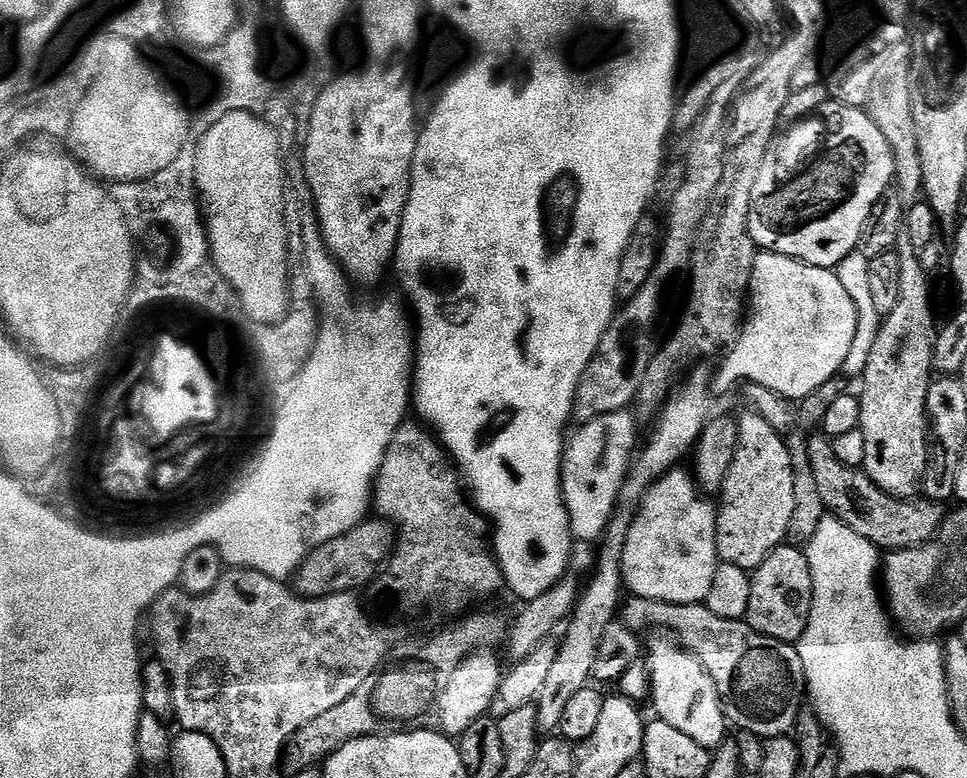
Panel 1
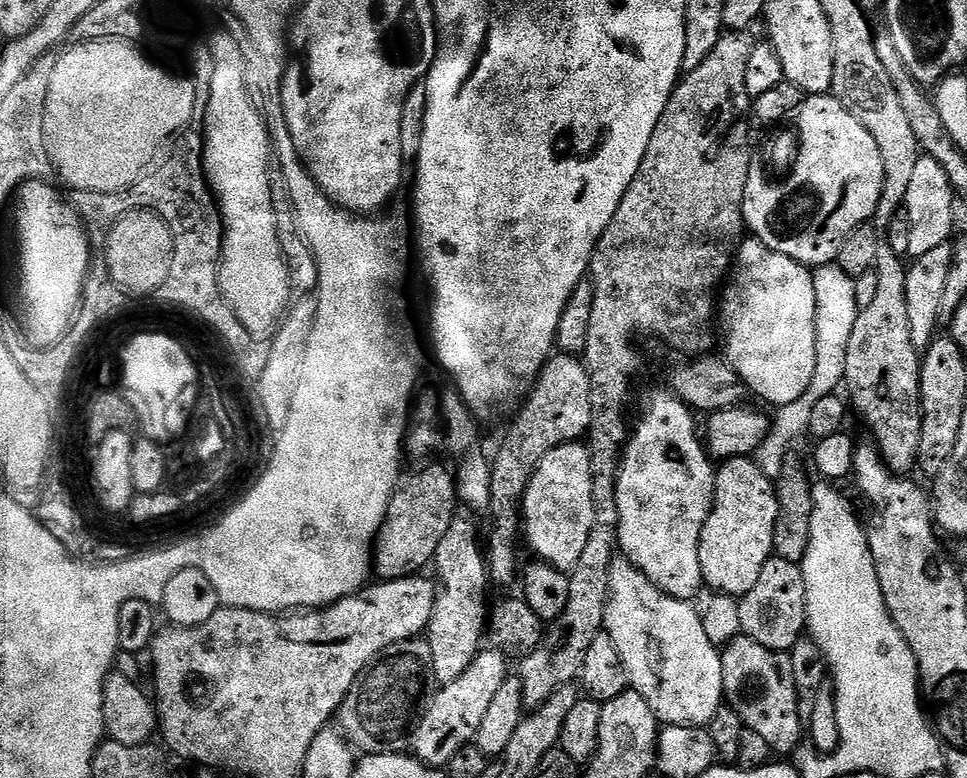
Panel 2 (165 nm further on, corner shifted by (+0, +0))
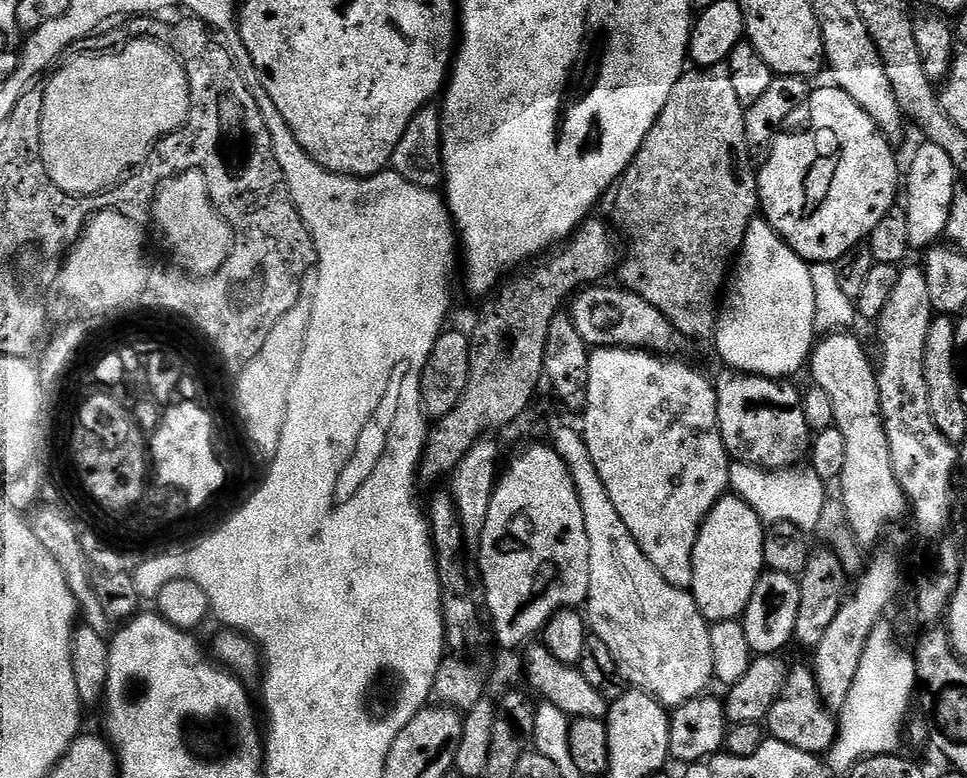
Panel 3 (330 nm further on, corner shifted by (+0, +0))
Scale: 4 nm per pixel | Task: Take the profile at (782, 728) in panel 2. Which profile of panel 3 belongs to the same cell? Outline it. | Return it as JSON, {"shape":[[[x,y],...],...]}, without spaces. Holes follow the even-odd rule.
{"shape":[[[793,667],[789,671],[783,694],[768,711],[766,728],[771,739],[786,742],[786,746],[794,746],[798,750],[826,754],[832,749],[836,741],[838,720],[826,707],[824,697],[820,695],[820,686],[816,683],[816,673],[811,667]]]}

